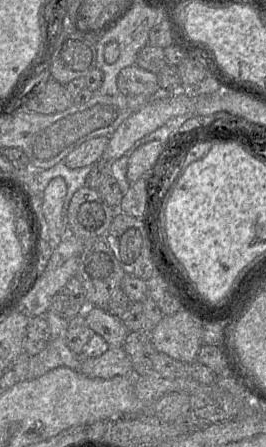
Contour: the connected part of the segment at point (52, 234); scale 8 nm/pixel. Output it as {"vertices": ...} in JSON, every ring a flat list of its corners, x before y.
{"vertices":[[62,177,53,178,43,192,42,212,48,225,48,238,52,242,67,235,63,205,67,185]]}

